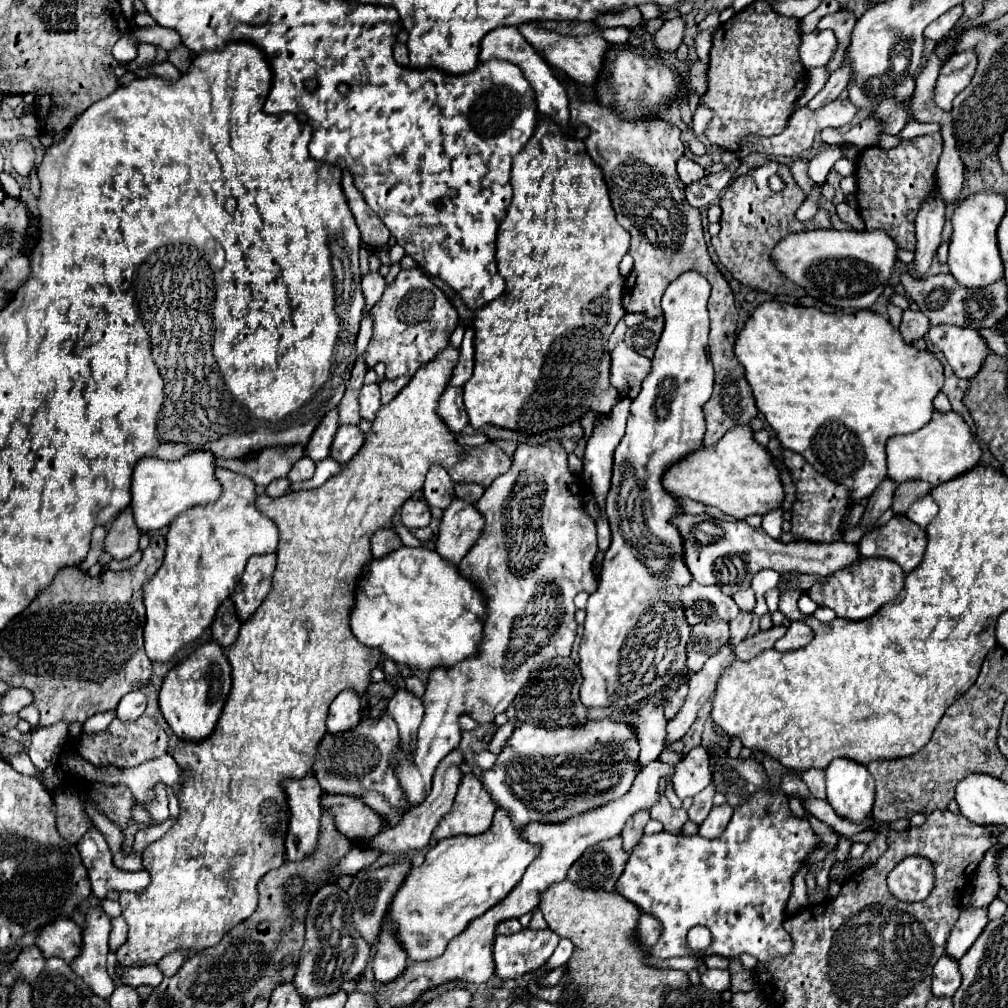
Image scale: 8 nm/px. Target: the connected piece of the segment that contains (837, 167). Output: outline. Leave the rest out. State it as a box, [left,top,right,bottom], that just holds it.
[832,158,855,177]

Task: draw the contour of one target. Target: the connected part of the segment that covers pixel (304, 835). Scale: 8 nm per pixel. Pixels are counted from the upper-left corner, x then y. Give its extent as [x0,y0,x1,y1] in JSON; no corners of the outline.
[284,776,322,862]

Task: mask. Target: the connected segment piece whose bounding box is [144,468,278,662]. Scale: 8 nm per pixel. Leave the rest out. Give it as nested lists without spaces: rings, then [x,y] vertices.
[[[220,468],[216,476],[224,486],[220,500],[206,506],[190,508],[170,524],[166,534],[164,564],[152,576],[152,580],[144,584],[144,604],[146,604],[144,642],[146,652],[154,652],[154,662],[172,660],[176,652],[198,640],[212,626],[218,606],[236,590],[236,584],[244,572],[248,558],[276,552],[278,530],[268,516],[256,510],[256,492],[254,492],[256,484],[252,484],[252,480],[248,480],[246,476],[240,476],[226,468]]]

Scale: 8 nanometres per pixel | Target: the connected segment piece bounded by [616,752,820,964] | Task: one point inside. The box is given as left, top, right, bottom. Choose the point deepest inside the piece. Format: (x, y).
(738, 885)

